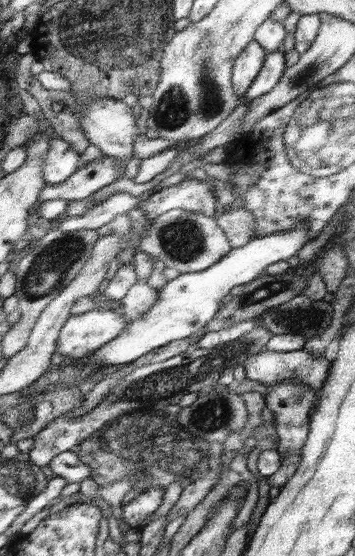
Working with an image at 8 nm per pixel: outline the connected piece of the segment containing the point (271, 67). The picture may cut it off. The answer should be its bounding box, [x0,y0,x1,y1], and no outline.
[243,49,286,102]

